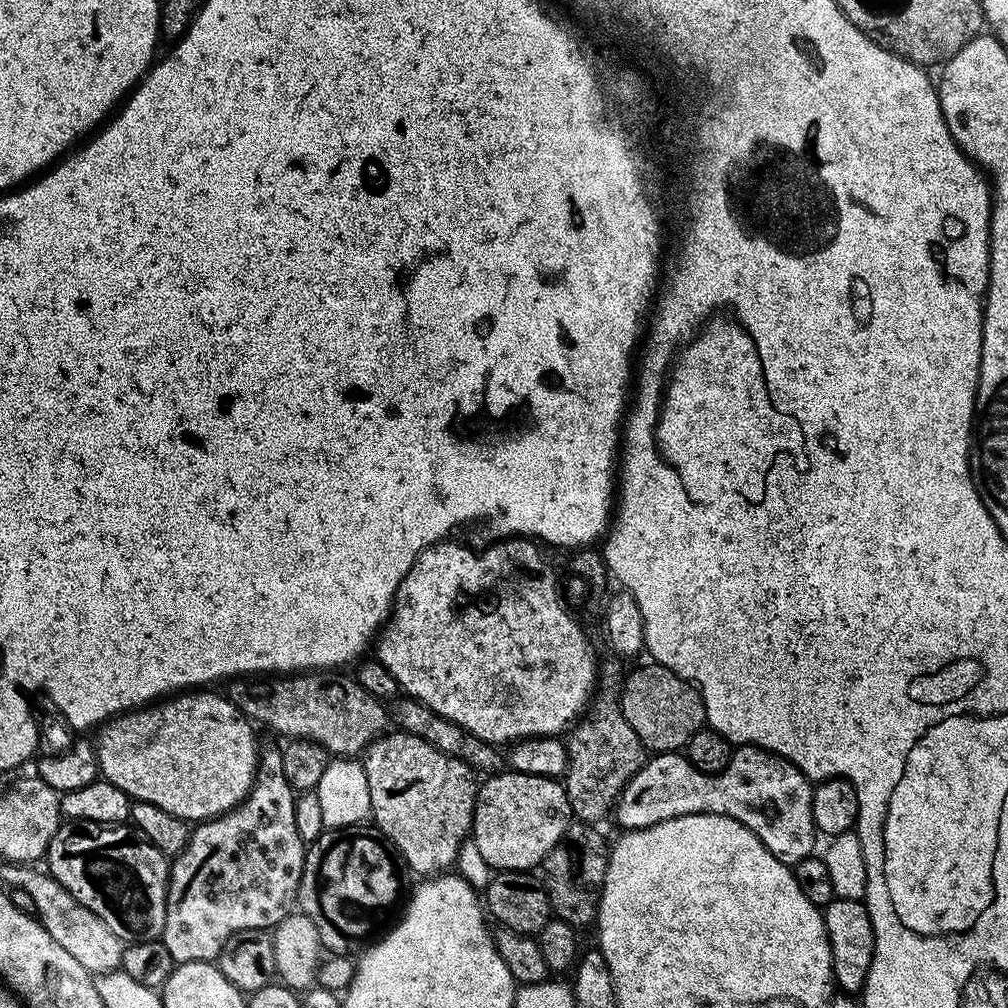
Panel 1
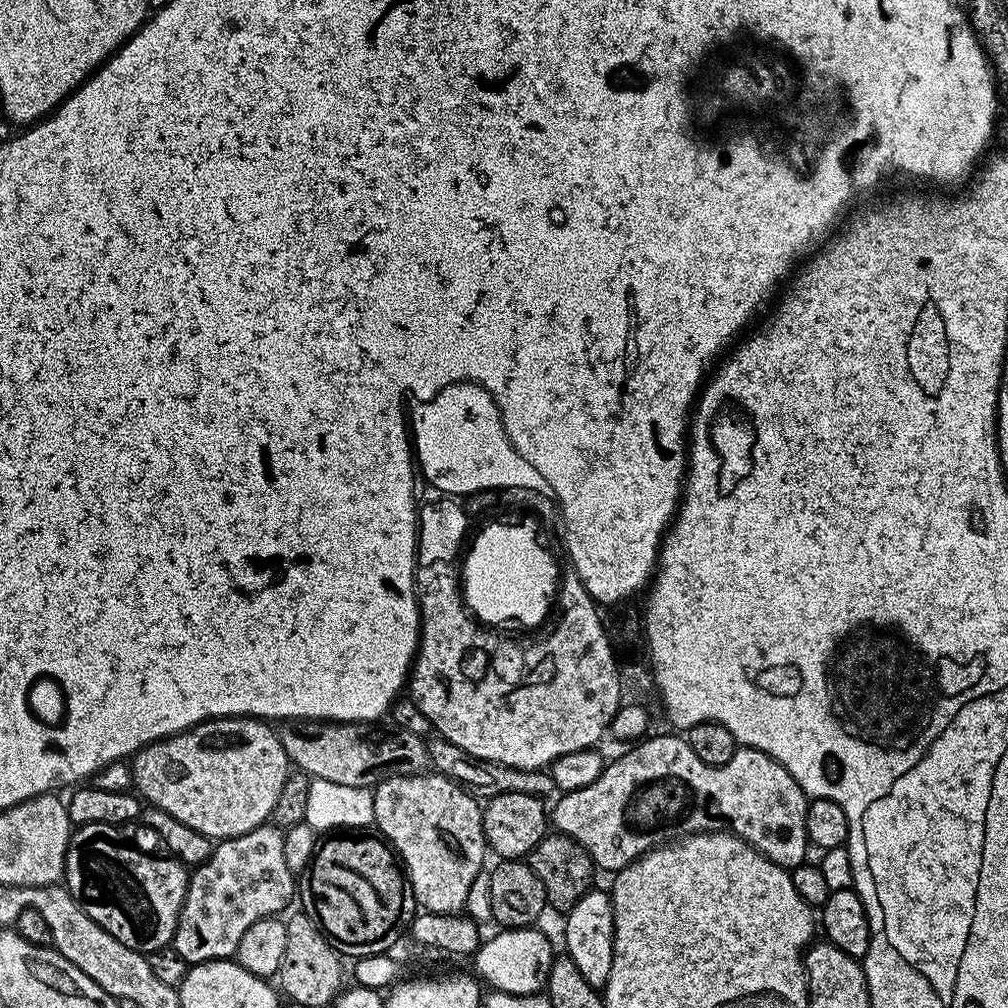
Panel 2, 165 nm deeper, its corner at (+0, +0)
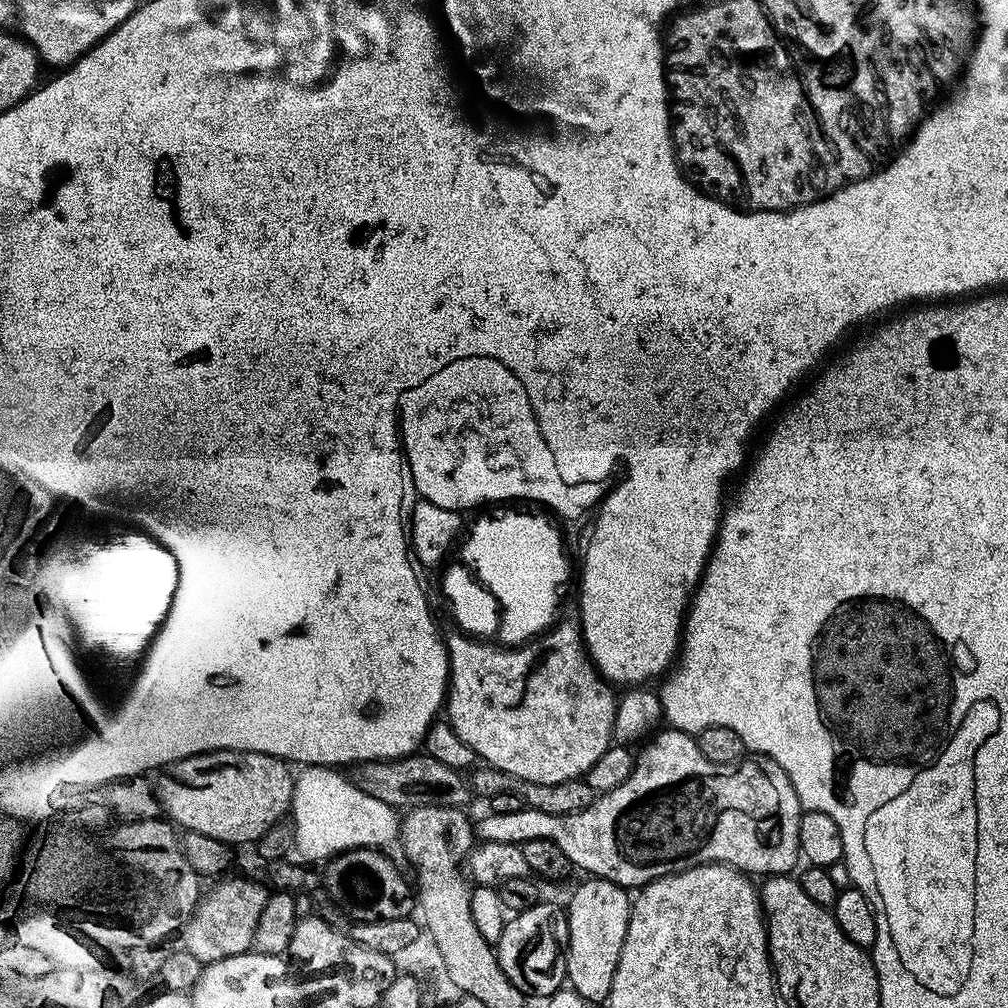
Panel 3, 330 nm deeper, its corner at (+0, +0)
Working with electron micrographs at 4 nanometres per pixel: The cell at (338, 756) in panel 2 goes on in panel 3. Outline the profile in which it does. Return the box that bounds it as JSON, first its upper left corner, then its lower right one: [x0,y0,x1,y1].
[350,754,470,810]

